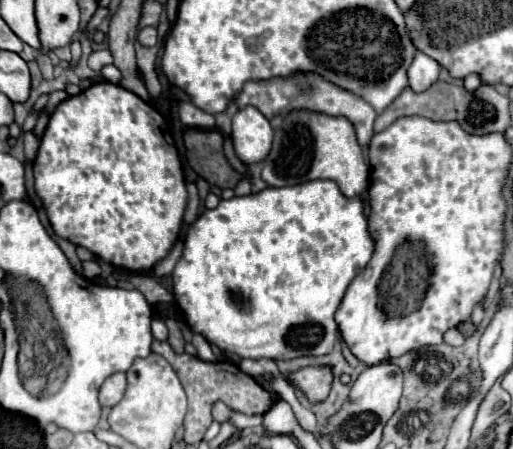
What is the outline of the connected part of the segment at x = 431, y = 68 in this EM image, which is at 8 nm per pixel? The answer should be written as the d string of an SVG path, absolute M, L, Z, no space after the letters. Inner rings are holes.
M416 52L408 68L408 86L414 92L424 92L438 80L438 72L440 66L436 60L430 60L428 56L422 56L422 52Z

